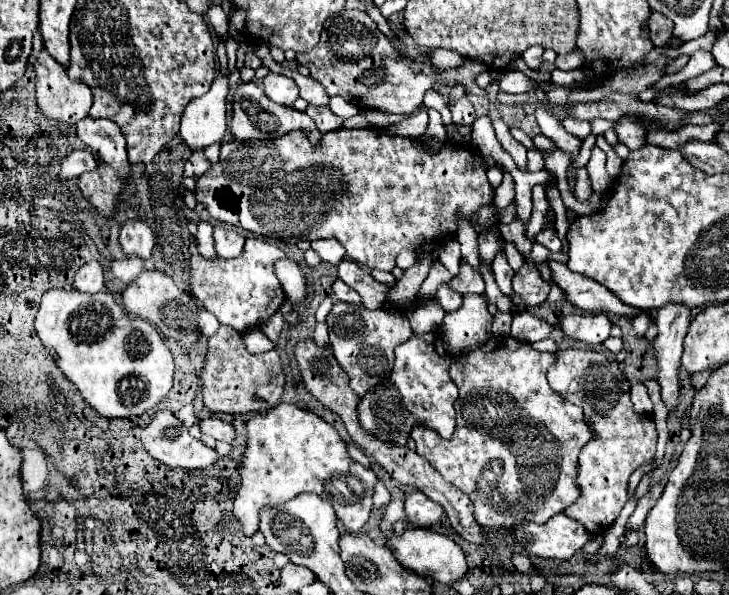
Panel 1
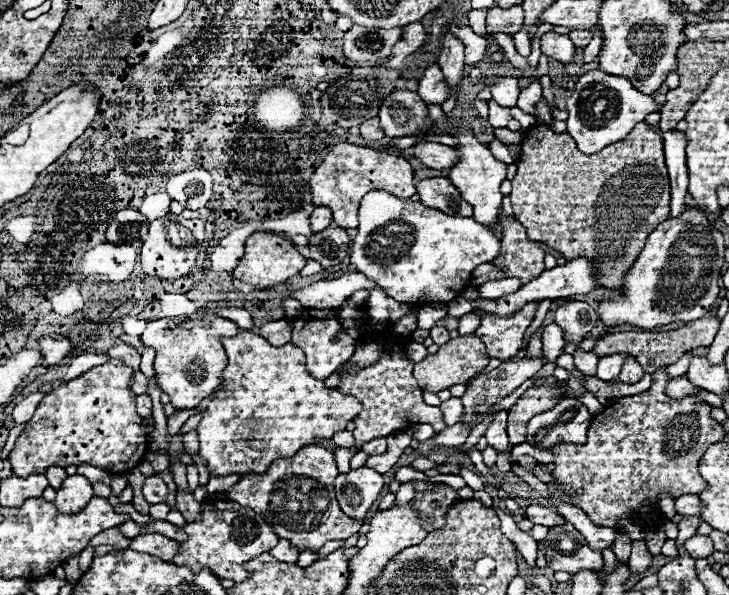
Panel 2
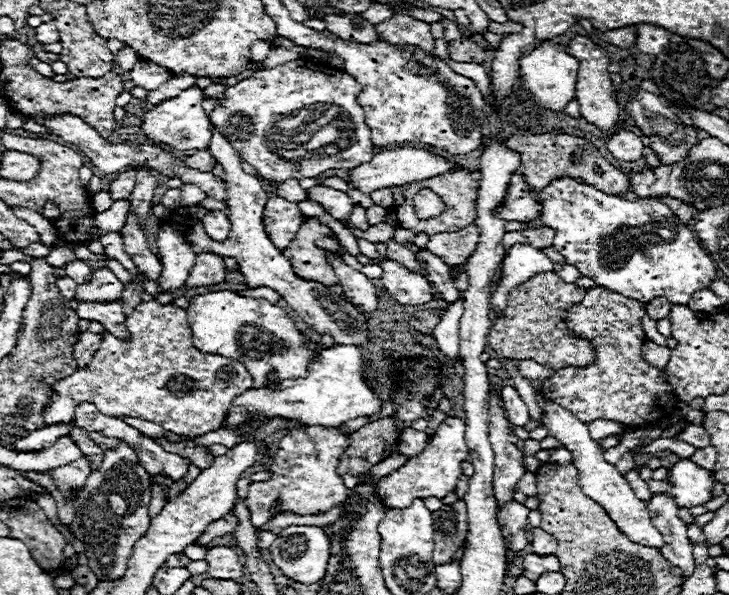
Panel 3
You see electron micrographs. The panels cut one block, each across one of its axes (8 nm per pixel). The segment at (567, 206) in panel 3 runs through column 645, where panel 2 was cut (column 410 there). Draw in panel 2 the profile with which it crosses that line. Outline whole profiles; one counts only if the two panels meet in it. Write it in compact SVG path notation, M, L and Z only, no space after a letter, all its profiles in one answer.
M370 190L358 210L358 236L350 246L350 264L374 280L398 302L450 302L460 296L476 266L500 254L500 238L474 218L448 216L410 198Z

